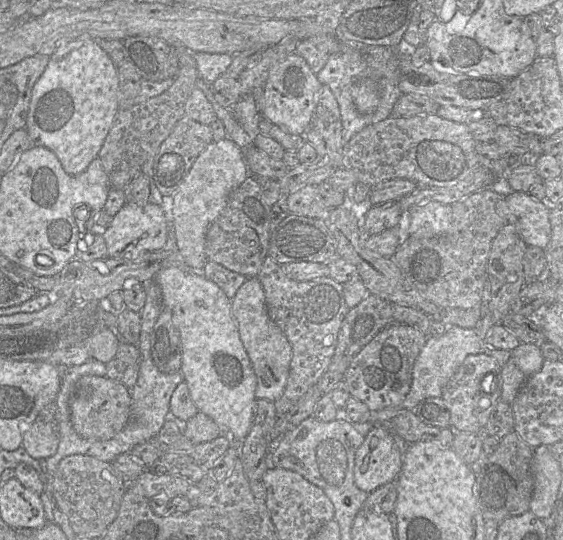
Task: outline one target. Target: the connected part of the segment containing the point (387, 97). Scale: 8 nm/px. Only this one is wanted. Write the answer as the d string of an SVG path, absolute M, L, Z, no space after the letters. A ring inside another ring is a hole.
M346 48L346 50L341 50L340 52L329 55L327 63L316 76L323 86L328 86L330 88L338 102L343 125L342 140L344 145L365 127L379 123L390 117L395 103L402 96L402 92L398 87L398 56L382 58L382 56L365 55L356 49ZM361 78L370 78L377 81L380 88L379 105L371 114L360 114L356 110L352 100L351 88Z

